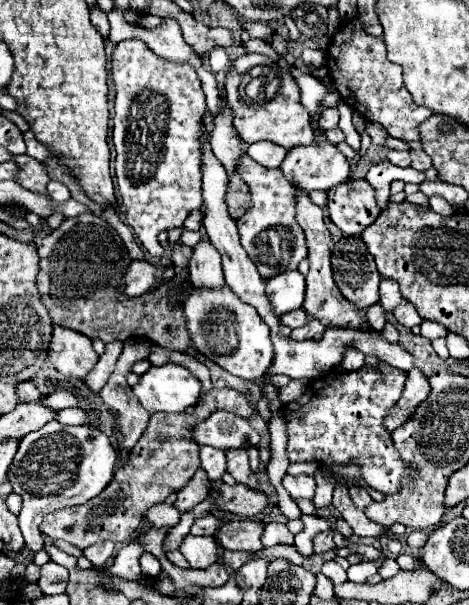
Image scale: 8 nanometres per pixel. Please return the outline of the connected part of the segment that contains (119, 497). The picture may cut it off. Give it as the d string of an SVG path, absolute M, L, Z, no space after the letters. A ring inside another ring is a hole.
M212 390L196 404L194 412L184 412L184 414L156 412L154 416L150 416L150 422L142 438L132 448L130 460L120 470L114 472L114 478L104 488L104 492L88 500L88 504L50 512L42 520L40 530L54 540L64 540L82 550L100 540L112 540L118 544L128 542L132 532L138 528L144 512L154 504L164 502L172 492L182 490L186 482L194 476L194 472L200 468L198 446L190 438L190 428L202 422L204 416L210 416L218 408L234 412L242 418L248 418L252 414L250 402L234 390Z

